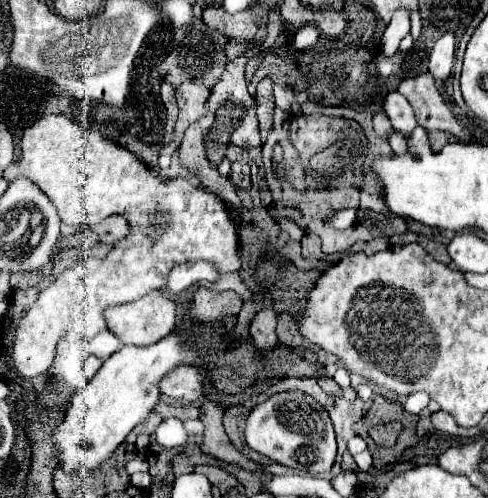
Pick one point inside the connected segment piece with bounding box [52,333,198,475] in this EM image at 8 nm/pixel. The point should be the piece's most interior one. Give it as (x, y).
(123, 392)

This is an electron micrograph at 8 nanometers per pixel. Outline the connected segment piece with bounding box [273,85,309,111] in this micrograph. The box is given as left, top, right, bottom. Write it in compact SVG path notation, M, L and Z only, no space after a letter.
M280 85L274 86L273 94L275 105L285 111L287 111L294 102L297 102L302 106L309 100L307 93L292 93L292 91L288 91L288 89L285 91L284 87Z

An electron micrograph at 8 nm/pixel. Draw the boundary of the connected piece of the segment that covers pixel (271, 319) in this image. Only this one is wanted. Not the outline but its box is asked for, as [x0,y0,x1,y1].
[250,309,278,349]

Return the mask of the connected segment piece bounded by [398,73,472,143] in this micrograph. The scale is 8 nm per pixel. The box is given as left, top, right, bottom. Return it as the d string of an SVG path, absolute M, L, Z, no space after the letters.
M430 73L412 77L412 79L404 79L398 85L398 91L408 99L408 103L416 111L418 125L422 125L428 131L436 131L436 129L448 131L462 143L472 141L472 129L458 123L458 119L446 107L444 99L436 87L436 81Z

